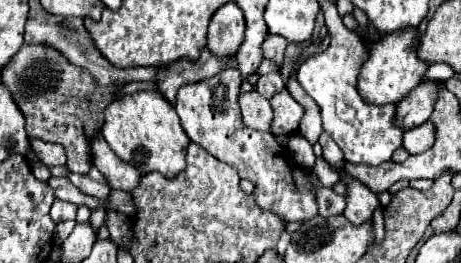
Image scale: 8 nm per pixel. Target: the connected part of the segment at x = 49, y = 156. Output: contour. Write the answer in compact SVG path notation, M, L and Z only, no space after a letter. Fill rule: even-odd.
M31 138L31 150L37 154L37 158L45 166L63 166L65 164L65 152L59 144L41 142L37 138Z

